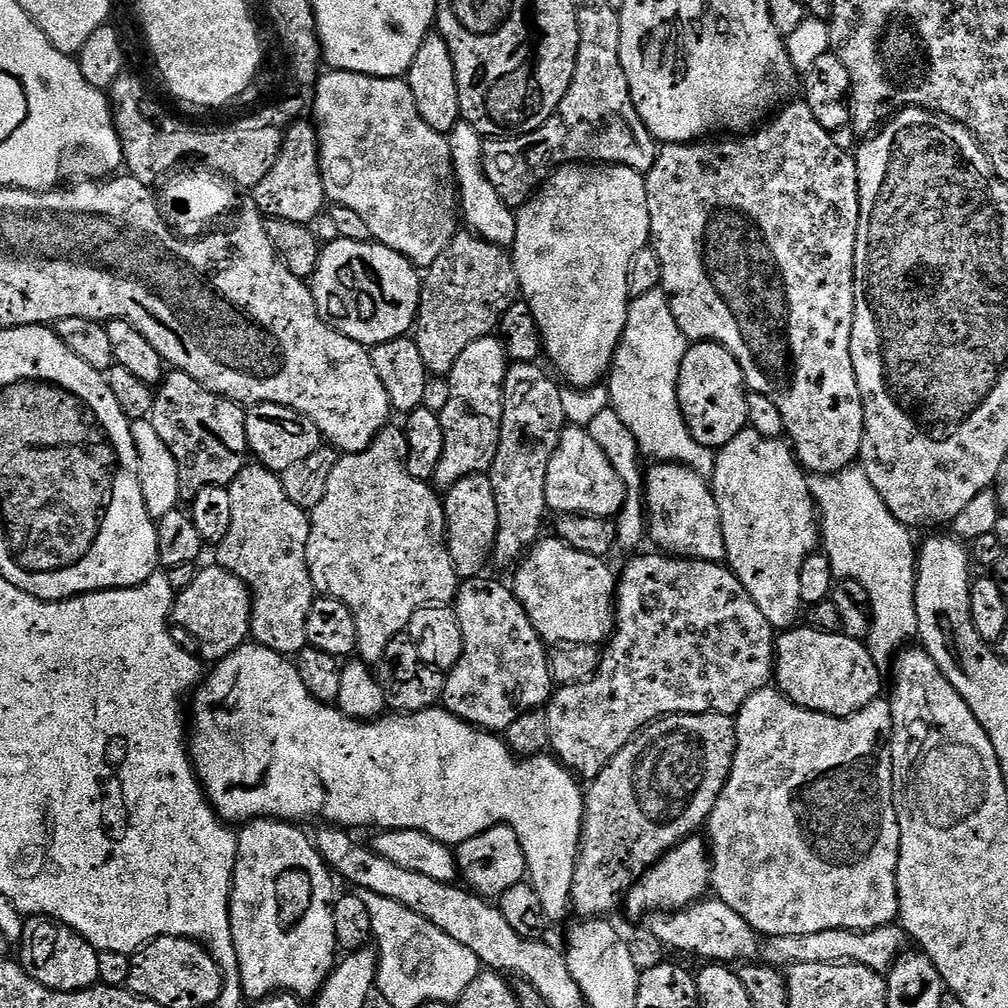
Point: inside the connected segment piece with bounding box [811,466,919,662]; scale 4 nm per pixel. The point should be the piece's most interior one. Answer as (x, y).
(861, 536)

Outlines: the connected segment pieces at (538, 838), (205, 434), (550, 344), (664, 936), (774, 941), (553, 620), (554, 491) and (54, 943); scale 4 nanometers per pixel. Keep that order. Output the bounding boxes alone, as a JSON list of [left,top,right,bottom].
[[190,642,585,921],[151,371,249,502],[510,162,652,387],[651,898,758,962],[762,922,906,970],[514,538,617,646],[546,427,625,518],[19,916,99,992]]

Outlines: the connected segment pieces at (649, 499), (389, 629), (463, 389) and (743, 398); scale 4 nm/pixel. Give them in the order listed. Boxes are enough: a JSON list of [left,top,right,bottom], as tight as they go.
[[644,461,725,563],[306,426,458,662],[434,334,510,489],[678,342,749,450]]

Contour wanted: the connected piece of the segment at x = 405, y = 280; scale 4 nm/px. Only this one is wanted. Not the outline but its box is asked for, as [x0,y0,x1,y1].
[310,238,421,346]

